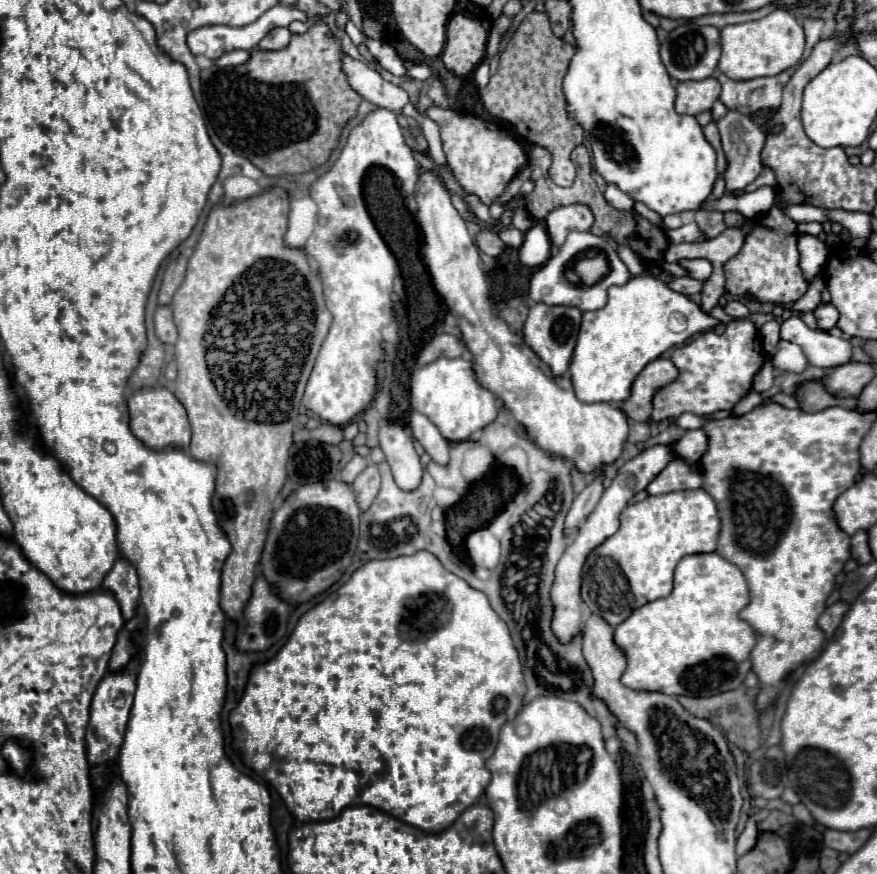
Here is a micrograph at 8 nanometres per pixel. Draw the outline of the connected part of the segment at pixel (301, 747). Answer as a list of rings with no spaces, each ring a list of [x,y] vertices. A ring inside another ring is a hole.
[[[418,551],[414,555],[402,555],[384,561],[368,561],[358,567],[352,577],[324,601],[306,611],[294,631],[290,633],[286,645],[266,663],[252,665],[248,683],[242,699],[230,711],[228,723],[232,729],[234,749],[242,755],[244,763],[264,777],[284,799],[286,807],[300,821],[330,821],[338,813],[354,803],[370,805],[382,809],[422,831],[440,833],[450,827],[464,809],[474,805],[484,793],[490,771],[484,767],[484,761],[494,753],[498,743],[500,725],[516,717],[522,707],[524,695],[524,675],[518,661],[518,651],[512,643],[508,625],[494,613],[488,603],[488,597],[482,591],[472,589],[464,579],[450,573],[442,563],[428,551]],[[354,775],[360,775],[358,787],[354,787]]]

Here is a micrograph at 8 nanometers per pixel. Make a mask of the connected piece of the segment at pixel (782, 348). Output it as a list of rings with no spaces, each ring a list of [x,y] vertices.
[[[780,341],[778,353],[774,357],[774,367],[782,369],[782,371],[800,373],[806,367],[806,357],[804,357],[804,353],[800,351],[798,345],[794,345],[790,341]]]

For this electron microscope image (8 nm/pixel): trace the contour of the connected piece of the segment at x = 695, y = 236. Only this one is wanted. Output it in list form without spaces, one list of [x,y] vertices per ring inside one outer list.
[[[688,223],[682,225],[680,229],[674,231],[666,231],[670,243],[698,243],[698,241],[706,241],[706,233],[698,227],[698,223]]]

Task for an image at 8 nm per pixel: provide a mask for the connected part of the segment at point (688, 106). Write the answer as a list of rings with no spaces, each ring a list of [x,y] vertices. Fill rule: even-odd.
[[[714,77],[702,81],[680,81],[676,85],[676,111],[682,115],[698,115],[710,111],[712,103],[720,95],[720,85]]]

